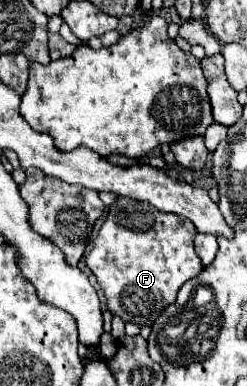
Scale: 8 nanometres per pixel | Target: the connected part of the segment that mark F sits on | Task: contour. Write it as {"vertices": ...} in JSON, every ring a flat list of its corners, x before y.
{"vertices":[[118,197,108,207,94,247,86,255,86,265,102,287,112,315,140,327,152,325,162,309,176,301,178,289,204,269,194,251,194,235,192,221,162,213,150,203]]}

